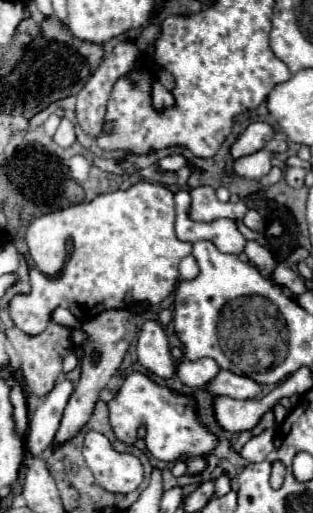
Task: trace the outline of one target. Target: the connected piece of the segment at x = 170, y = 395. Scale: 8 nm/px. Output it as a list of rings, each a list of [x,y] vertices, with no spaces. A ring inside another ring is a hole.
[[[131,373],[125,379],[119,393],[115,395],[115,399],[109,401],[109,421],[113,425],[117,439],[121,439],[127,445],[135,443],[139,425],[145,425],[147,427],[145,443],[149,453],[161,461],[175,461],[179,457],[185,457],[189,475],[195,475],[205,469],[203,455],[207,455],[217,441],[195,421],[193,399],[177,395],[175,391],[153,383],[143,373]]]

